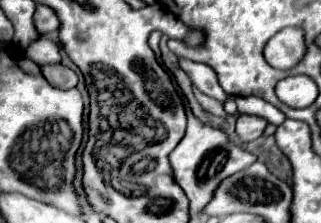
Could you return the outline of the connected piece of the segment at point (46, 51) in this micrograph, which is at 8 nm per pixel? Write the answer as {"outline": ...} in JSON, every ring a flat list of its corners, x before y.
{"outline":[[40,38,32,44,32,58,40,64,40,66,46,66,46,64,60,64,60,46,48,38]]}

